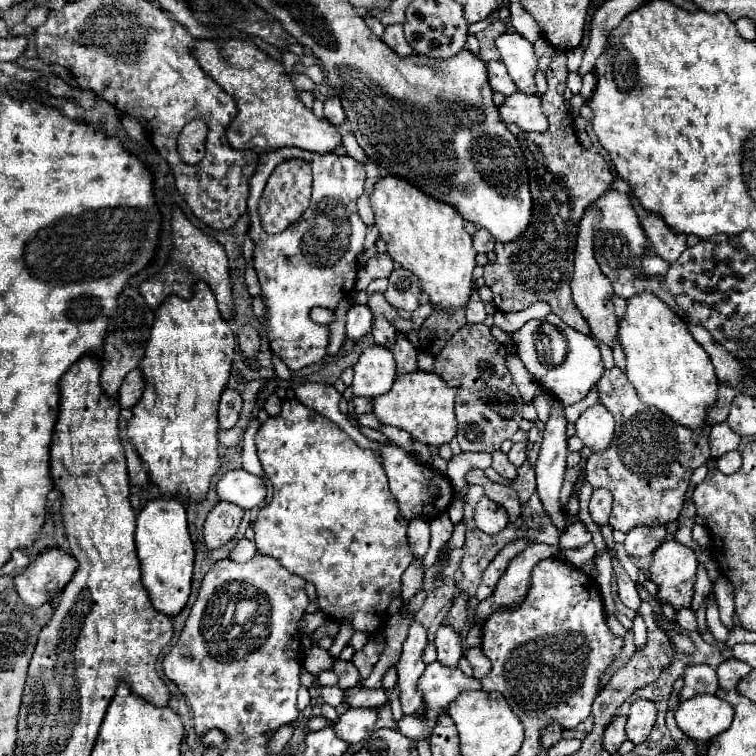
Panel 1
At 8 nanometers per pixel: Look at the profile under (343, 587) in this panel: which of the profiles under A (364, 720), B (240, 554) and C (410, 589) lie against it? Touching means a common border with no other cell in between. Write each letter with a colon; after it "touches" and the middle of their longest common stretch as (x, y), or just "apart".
A: apart
B: touches (255, 546)
C: touches (402, 575)

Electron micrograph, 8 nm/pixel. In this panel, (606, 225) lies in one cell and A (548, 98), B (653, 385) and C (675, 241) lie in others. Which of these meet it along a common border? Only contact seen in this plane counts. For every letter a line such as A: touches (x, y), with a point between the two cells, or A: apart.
A: touches (601, 195)
B: touches (658, 298)
C: touches (644, 232)

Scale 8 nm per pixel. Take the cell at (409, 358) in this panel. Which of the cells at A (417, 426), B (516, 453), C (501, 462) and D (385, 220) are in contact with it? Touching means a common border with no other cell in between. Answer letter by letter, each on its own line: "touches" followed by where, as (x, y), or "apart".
A: touches (407, 372)
B: apart
C: apart
D: apart

